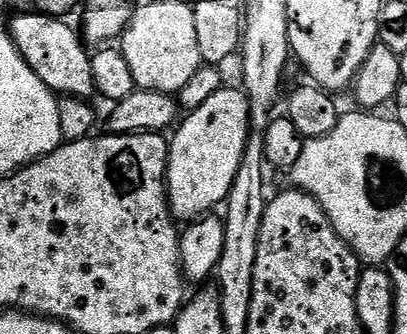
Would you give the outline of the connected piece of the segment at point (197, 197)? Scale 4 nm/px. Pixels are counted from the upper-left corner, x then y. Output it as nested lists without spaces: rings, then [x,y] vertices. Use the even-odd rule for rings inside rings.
[[[228,87],[210,95],[202,107],[191,110],[175,126],[168,146],[167,179],[168,207],[173,218],[191,223],[211,214],[215,205],[223,206],[227,202],[234,175],[238,175],[246,151],[249,132],[248,99],[239,88]]]

